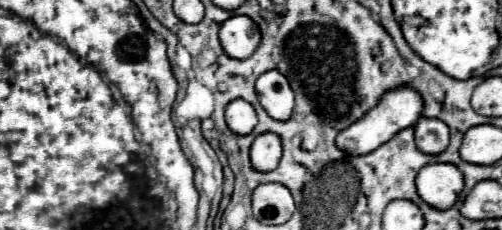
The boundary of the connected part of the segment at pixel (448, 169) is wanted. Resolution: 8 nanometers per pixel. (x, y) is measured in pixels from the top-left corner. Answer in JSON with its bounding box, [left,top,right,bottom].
[417,164,463,208]

